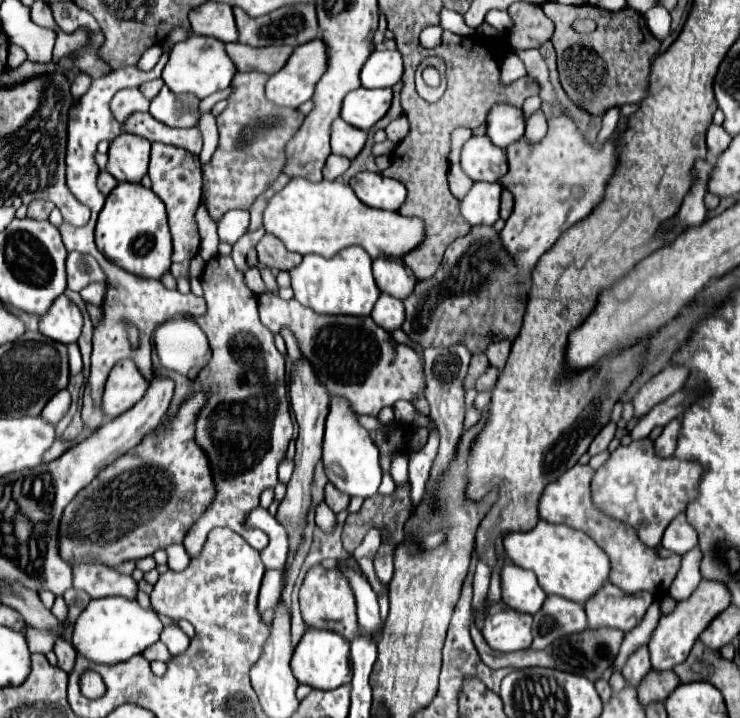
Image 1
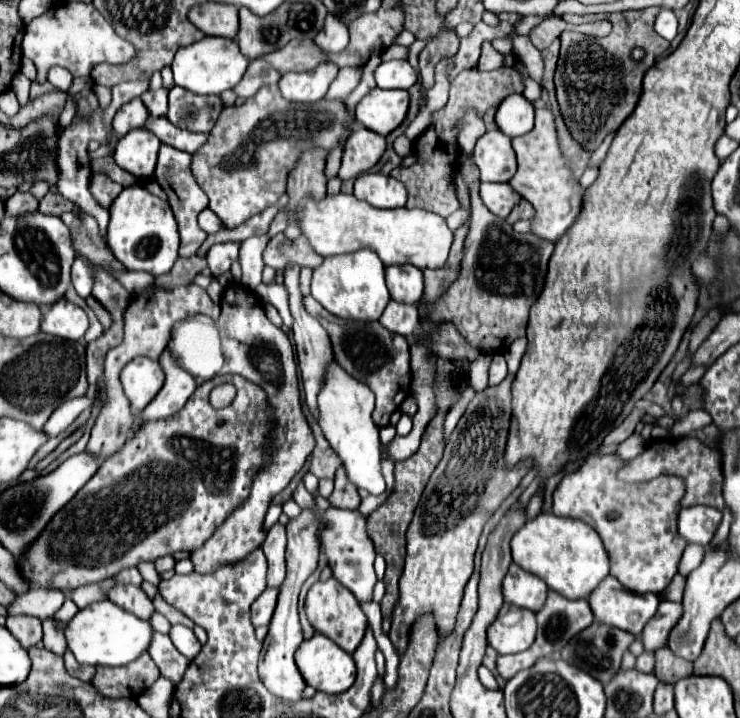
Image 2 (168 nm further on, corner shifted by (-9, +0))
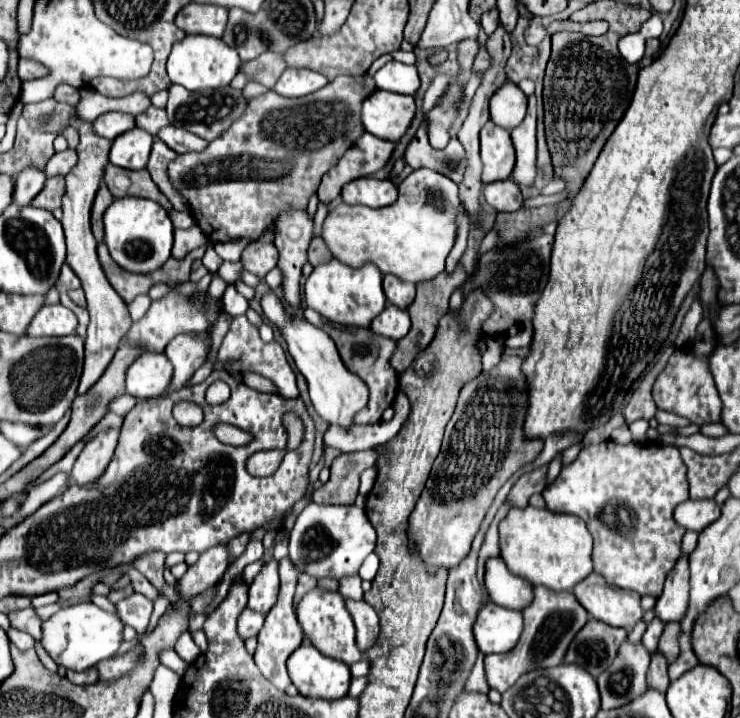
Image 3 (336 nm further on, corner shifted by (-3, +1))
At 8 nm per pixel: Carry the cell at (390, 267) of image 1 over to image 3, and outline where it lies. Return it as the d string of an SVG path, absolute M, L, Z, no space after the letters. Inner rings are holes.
M386 274L384 276L384 282L382 282L382 288L384 288L384 294L388 298L390 304L398 306L398 308L408 308L412 304L412 298L414 298L414 284L412 282L400 282L396 276L392 274Z

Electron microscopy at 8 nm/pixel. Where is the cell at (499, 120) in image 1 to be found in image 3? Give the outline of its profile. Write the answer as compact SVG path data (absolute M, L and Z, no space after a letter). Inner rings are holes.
M512 82L502 84L490 98L490 120L496 122L500 128L512 130L524 120L524 116L526 116L524 92Z

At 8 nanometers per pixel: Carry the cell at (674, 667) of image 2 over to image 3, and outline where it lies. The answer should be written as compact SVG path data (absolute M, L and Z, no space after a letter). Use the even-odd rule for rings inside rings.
M678 622L666 624L666 626L664 626L664 632L662 632L662 636L660 636L660 642L658 642L658 652L666 658L668 664L672 664L672 662L678 658L678 652L680 652L678 640L676 640L678 630L680 630L680 624L678 624Z

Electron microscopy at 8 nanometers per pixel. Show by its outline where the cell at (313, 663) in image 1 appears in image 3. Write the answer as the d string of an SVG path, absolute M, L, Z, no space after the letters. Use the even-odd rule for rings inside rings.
M310 642L300 644L288 658L288 674L302 696L336 700L348 694L350 668L330 656L324 656Z

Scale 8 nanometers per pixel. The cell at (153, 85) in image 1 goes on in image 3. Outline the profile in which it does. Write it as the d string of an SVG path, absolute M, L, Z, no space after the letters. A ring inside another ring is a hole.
M150 106L146 112L138 114L136 116L136 126L138 128L144 128L146 132L154 134L168 124L168 118L166 118L166 110L164 108L156 108L156 106Z

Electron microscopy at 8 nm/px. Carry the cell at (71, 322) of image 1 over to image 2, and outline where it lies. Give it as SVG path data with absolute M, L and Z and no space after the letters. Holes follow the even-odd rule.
M60 299L42 317L40 329L48 335L56 335L56 337L70 339L70 341L80 341L88 329L88 317L78 305L66 299Z

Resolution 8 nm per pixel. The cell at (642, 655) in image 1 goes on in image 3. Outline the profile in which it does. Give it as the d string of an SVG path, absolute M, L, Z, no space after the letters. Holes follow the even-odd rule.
M682 556L668 574L664 592L654 606L654 618L660 622L680 622L688 608L688 558Z

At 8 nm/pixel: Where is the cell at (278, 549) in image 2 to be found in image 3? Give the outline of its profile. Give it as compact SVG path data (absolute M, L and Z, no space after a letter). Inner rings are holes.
M272 558L272 560L258 572L258 576L256 576L256 578L252 580L252 584L250 584L248 608L258 610L258 612L262 612L262 614L268 614L268 610L276 604L278 588L280 588L278 562Z

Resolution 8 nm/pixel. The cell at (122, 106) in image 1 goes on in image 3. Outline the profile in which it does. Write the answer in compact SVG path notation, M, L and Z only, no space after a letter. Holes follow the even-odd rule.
M106 112L94 120L96 134L100 134L102 138L108 138L108 140L114 140L116 136L132 130L134 126L136 126L134 116L126 114L126 112Z

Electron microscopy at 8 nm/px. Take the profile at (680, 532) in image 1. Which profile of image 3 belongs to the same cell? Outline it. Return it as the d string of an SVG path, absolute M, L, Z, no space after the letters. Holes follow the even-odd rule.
M686 500L674 510L674 520L694 532L702 532L720 518L720 506L714 500Z

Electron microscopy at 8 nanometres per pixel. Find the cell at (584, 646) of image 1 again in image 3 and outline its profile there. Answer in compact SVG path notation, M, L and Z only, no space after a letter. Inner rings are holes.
M590 618L586 626L572 640L564 664L578 664L598 678L616 658L620 644L626 640L624 628L614 628Z

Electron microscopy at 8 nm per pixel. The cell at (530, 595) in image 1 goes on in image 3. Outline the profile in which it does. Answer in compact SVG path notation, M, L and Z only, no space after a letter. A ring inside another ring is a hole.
M500 556L486 562L486 590L490 600L512 610L524 610L532 598L532 584L520 576L510 574Z

